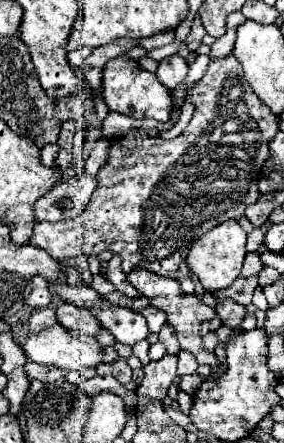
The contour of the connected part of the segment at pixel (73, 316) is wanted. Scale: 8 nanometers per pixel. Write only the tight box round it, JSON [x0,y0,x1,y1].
[56,302,100,336]

